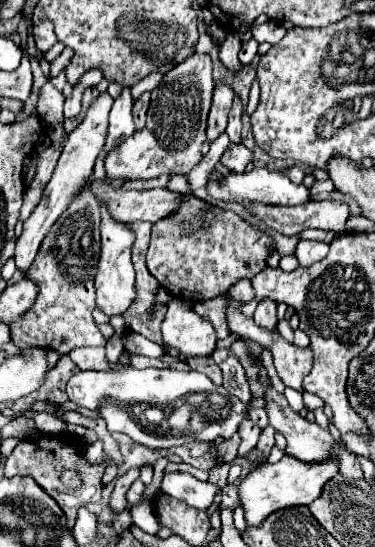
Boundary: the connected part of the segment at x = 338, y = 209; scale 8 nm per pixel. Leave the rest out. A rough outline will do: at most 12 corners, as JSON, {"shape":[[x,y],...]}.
{"shape":[[334,199],[276,207],[246,203],[266,227],[284,235],[336,231],[350,217]]}

